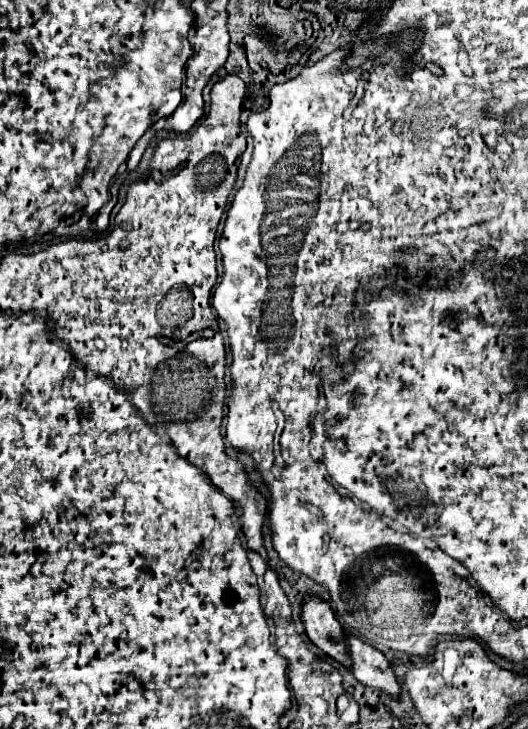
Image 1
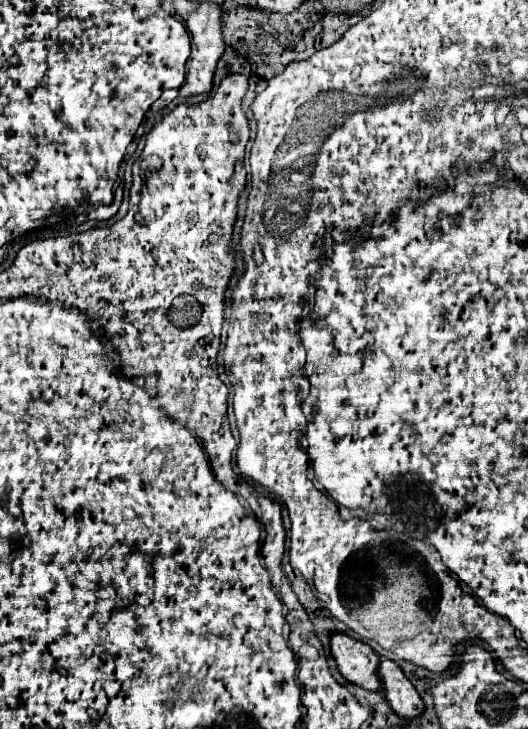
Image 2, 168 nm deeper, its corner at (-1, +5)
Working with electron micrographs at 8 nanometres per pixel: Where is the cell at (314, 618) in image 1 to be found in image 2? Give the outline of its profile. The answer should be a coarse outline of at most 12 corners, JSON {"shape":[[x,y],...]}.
{"shape":[[332,634],[340,674],[364,690],[382,690],[380,656],[364,642]]}

